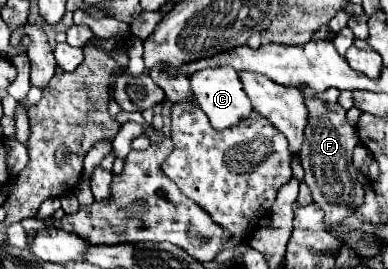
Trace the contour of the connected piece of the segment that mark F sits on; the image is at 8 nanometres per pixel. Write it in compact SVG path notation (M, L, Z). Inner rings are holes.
M316 97L306 99L310 111L306 127L306 143L302 147L302 167L306 171L304 181L310 187L314 203L324 211L326 225L341 223L346 214L364 203L364 185L358 181L358 173L352 165L352 149L360 141L356 129L346 121L346 111L338 103L324 103Z

